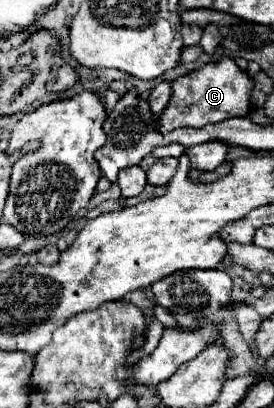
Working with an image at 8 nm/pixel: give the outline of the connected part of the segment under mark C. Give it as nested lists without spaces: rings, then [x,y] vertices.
[[[222,58],[216,64],[176,78],[172,84],[172,98],[160,116],[160,132],[168,134],[176,128],[202,128],[234,116],[246,116],[250,110],[250,92],[254,88],[252,78],[242,72],[232,58]]]

